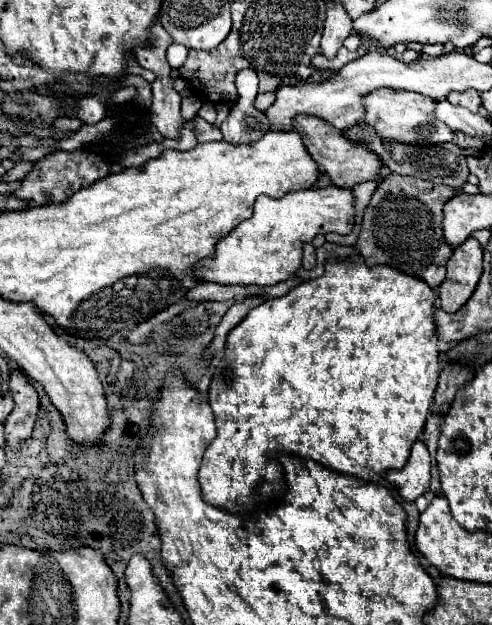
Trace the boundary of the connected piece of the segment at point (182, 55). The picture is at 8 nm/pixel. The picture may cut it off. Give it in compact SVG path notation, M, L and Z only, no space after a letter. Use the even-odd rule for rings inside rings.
M172 44L168 48L168 64L172 68L180 68L184 64L184 60L186 60L186 54L188 54L188 48L178 46L178 44Z

